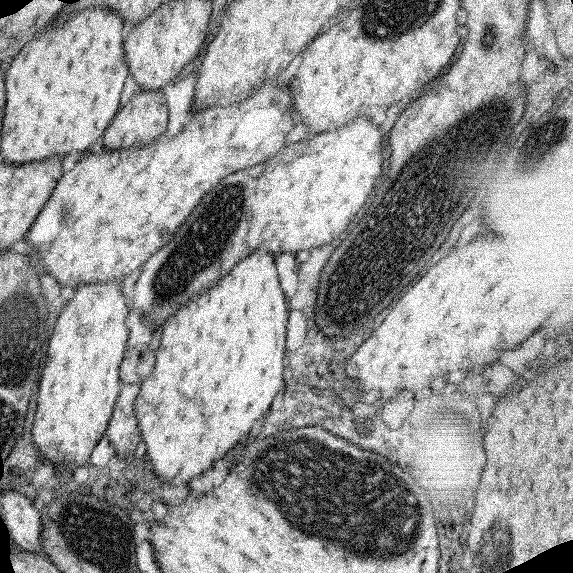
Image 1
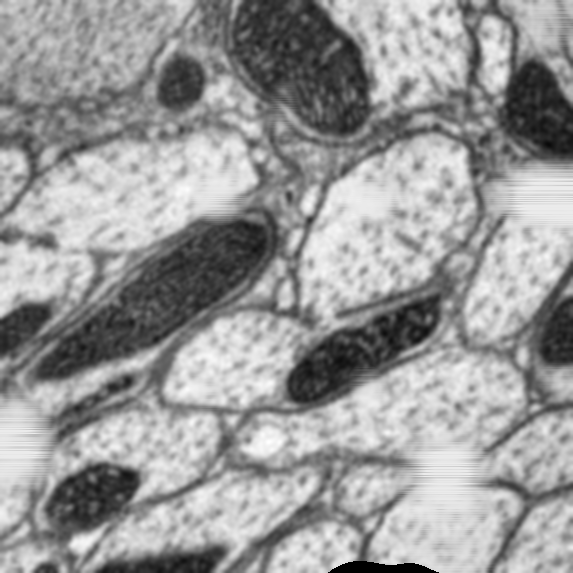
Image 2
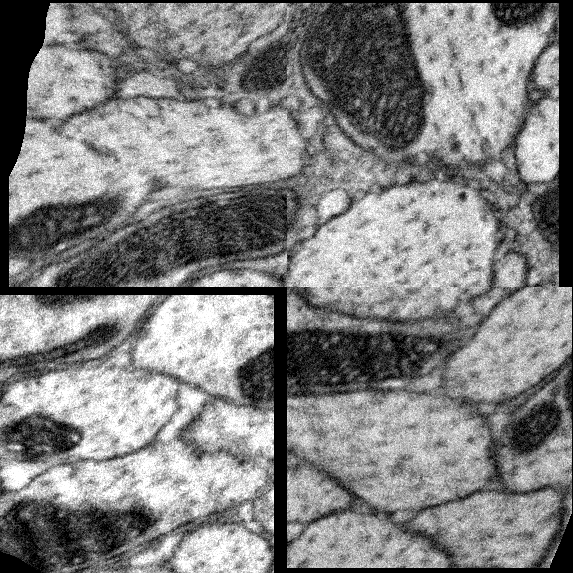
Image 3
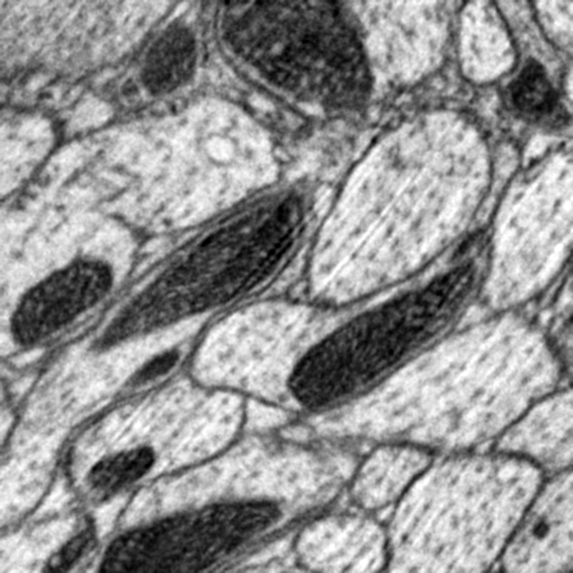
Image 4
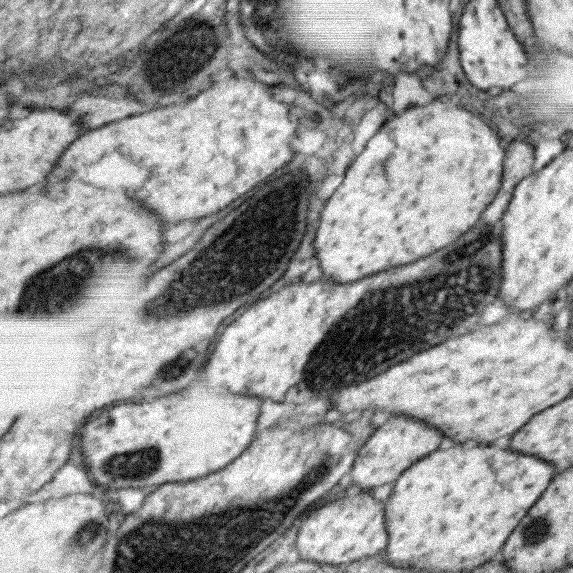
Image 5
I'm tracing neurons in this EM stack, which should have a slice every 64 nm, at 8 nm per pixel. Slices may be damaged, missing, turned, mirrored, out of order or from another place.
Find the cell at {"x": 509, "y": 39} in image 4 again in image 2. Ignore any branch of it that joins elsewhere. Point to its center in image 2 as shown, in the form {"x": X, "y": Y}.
{"x": 496, "y": 38}

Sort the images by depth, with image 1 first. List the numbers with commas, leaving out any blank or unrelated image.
1, 2, 3, 4, 5

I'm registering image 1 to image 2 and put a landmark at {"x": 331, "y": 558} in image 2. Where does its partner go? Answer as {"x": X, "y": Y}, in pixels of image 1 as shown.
{"x": 146, "y": 58}

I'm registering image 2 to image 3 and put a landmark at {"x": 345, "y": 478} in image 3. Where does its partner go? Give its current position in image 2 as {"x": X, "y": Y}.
{"x": 412, "y": 445}

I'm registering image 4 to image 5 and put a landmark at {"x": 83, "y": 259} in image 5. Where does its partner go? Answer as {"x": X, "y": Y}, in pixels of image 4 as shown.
{"x": 77, "y": 266}

